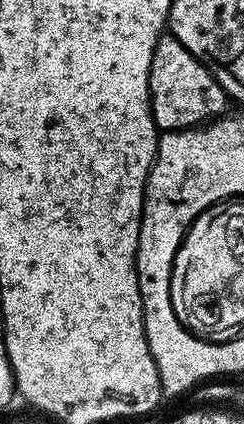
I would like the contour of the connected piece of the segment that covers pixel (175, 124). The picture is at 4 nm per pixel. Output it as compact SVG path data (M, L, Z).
M164 33L156 41L150 66L150 108L154 114L154 126L159 132L186 131L190 127L205 125L219 118L227 110L228 96L206 68L172 34Z

